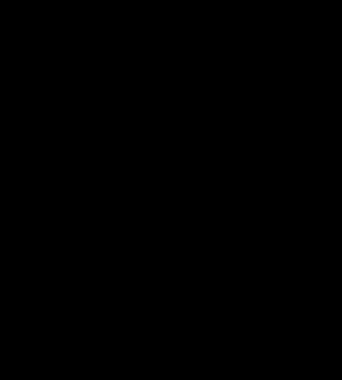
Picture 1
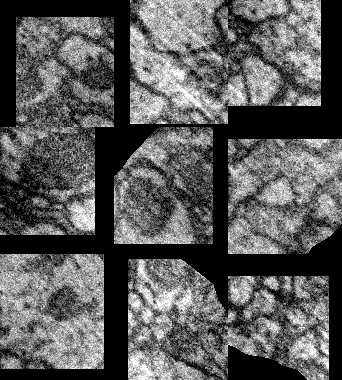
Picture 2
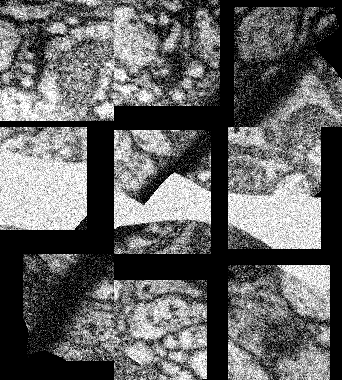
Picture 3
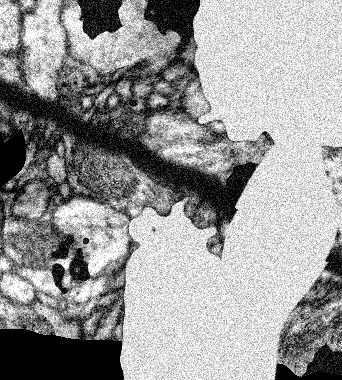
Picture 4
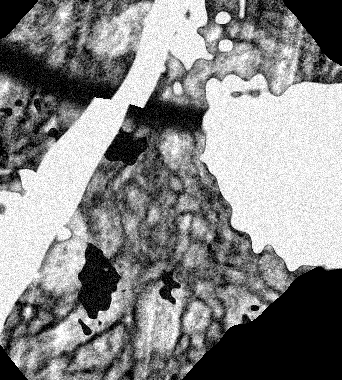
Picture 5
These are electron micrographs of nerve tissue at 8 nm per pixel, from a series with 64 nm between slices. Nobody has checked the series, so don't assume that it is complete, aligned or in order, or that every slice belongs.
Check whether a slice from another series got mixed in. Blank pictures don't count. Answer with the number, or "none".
none

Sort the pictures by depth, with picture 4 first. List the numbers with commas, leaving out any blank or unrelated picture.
4, 2, 5, 3

